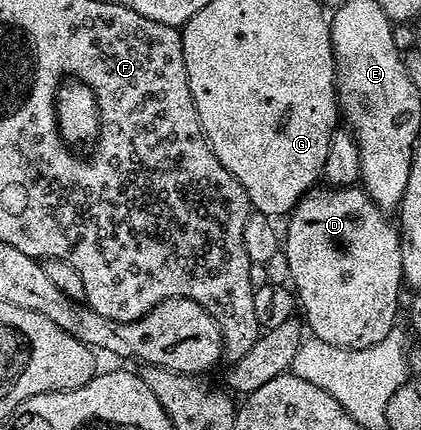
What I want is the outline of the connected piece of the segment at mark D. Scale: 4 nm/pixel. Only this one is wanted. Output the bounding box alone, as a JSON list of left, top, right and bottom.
[284,186,404,348]

